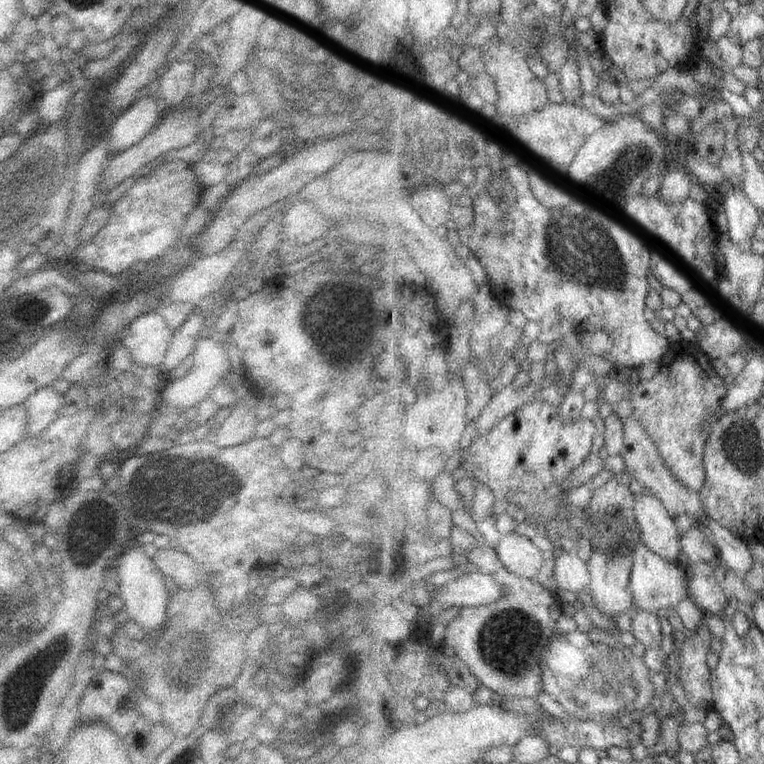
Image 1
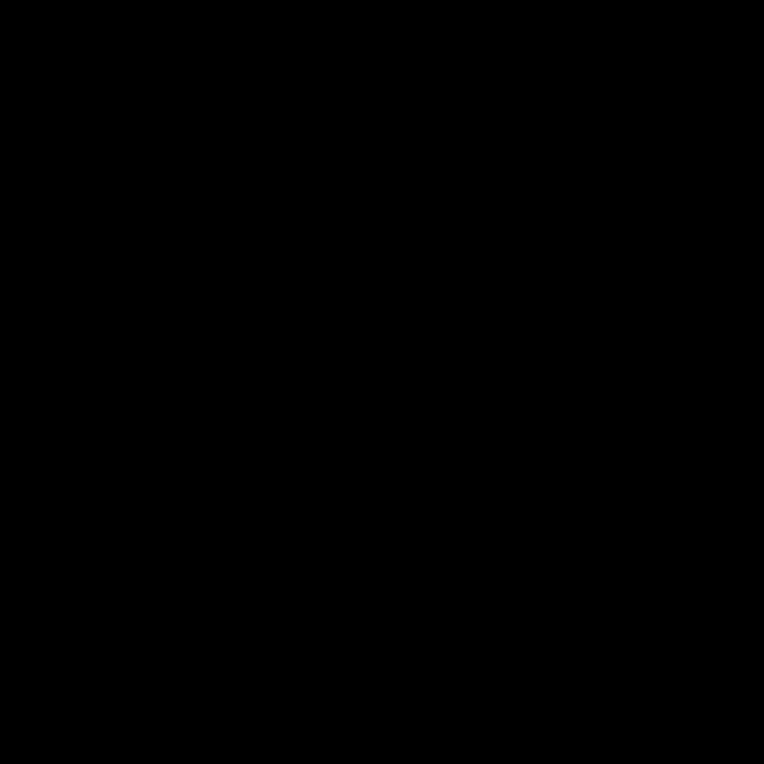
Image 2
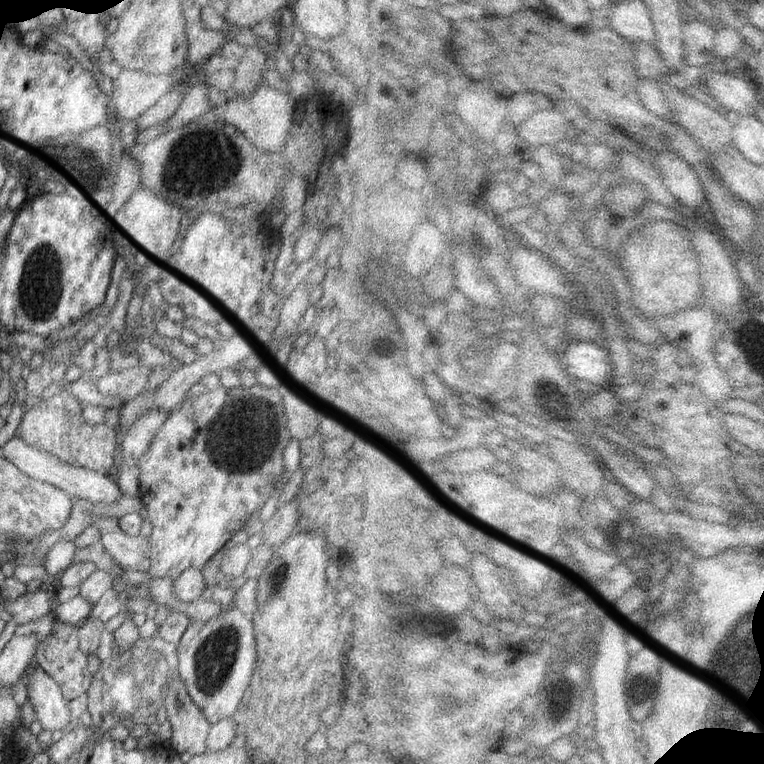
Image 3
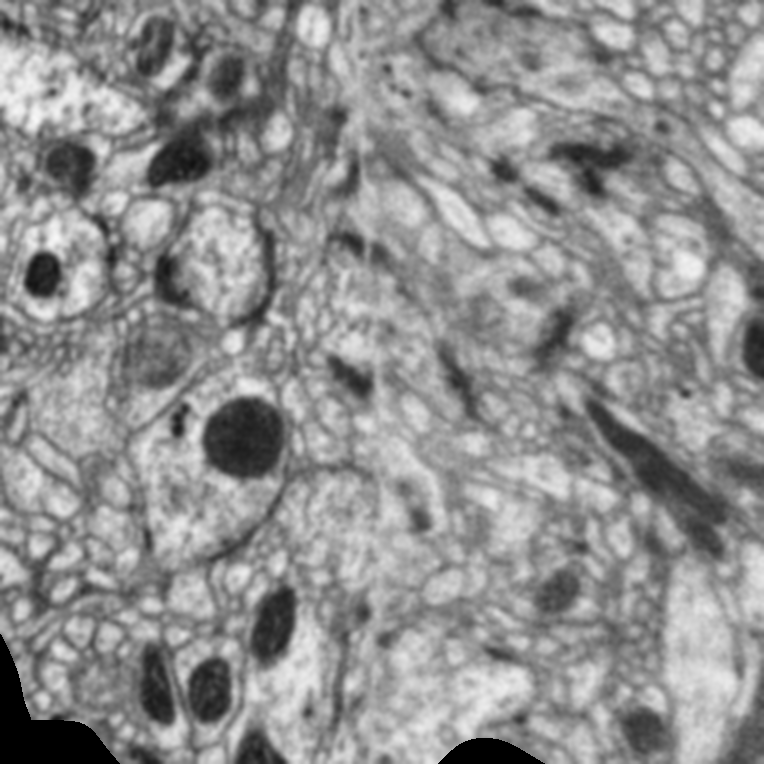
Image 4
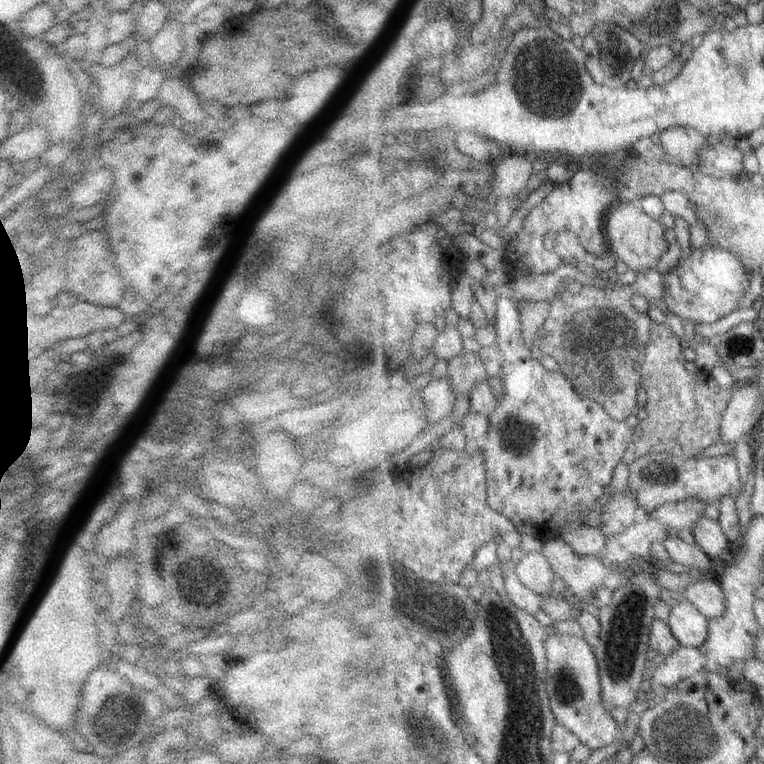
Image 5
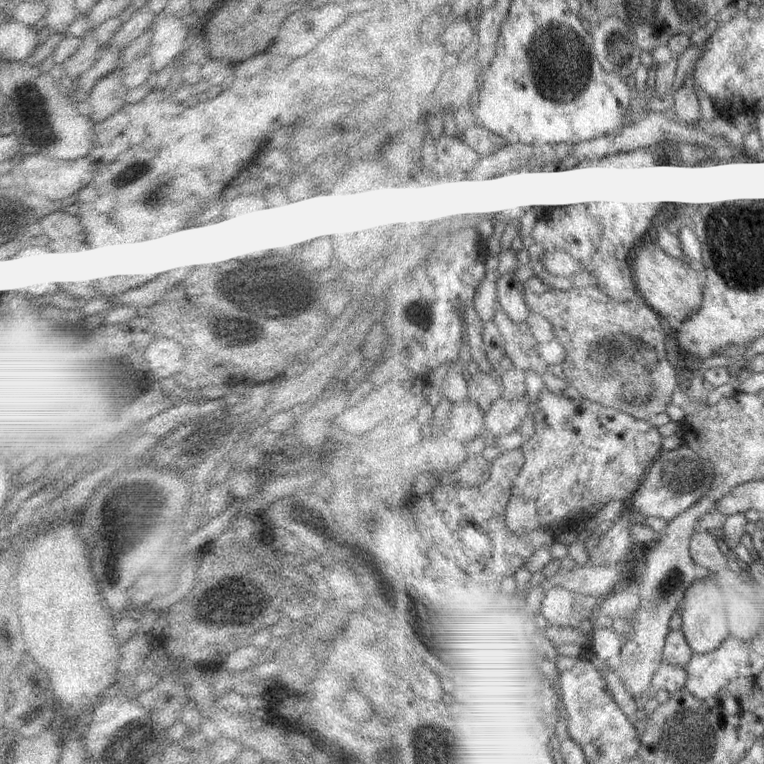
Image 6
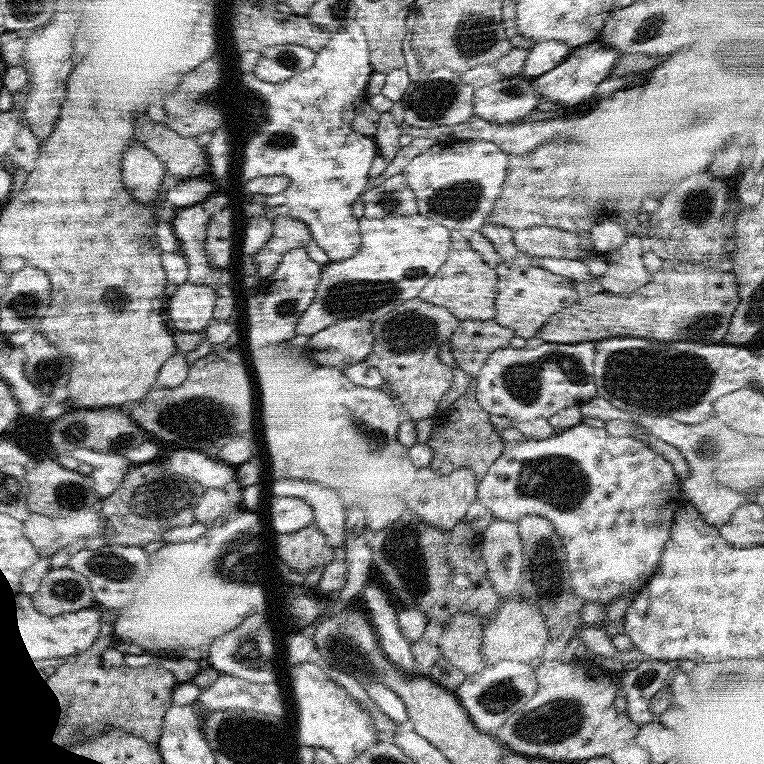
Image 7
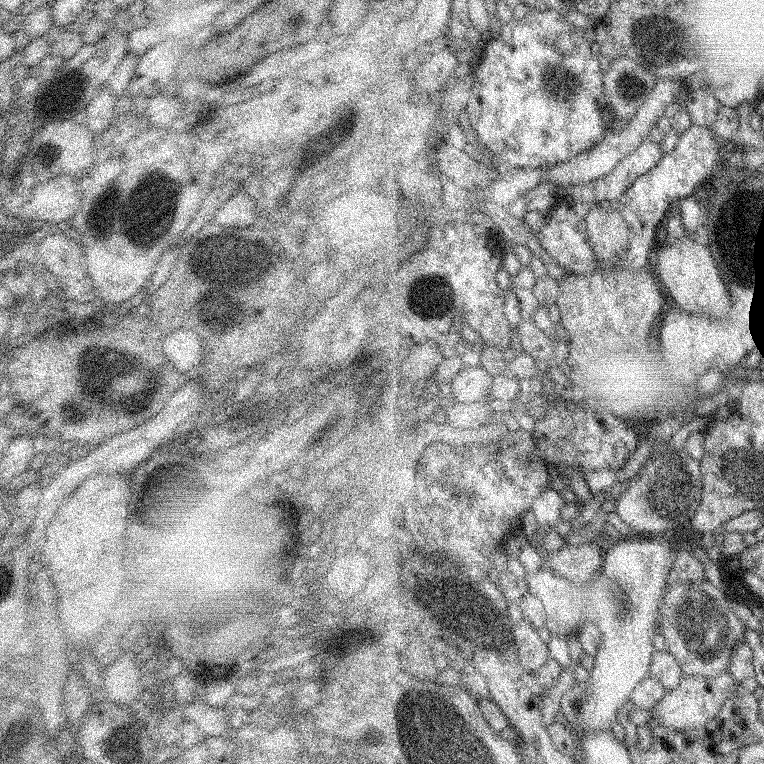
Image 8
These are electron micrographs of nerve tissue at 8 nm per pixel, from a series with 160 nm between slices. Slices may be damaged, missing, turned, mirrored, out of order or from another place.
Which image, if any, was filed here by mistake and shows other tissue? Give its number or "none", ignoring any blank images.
7

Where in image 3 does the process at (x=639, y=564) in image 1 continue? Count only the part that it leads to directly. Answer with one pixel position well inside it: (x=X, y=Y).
(x=72, y=613)

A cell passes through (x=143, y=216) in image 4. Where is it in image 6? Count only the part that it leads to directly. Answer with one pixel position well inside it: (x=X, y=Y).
(x=674, y=289)

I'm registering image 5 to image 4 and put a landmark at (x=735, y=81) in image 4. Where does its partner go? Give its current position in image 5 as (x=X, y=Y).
(x=55, y=75)

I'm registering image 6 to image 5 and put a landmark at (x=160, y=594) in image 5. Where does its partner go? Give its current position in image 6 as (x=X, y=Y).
(x=179, y=616)

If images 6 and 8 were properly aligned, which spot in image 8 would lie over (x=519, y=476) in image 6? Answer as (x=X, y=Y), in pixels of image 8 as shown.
(x=510, y=440)

